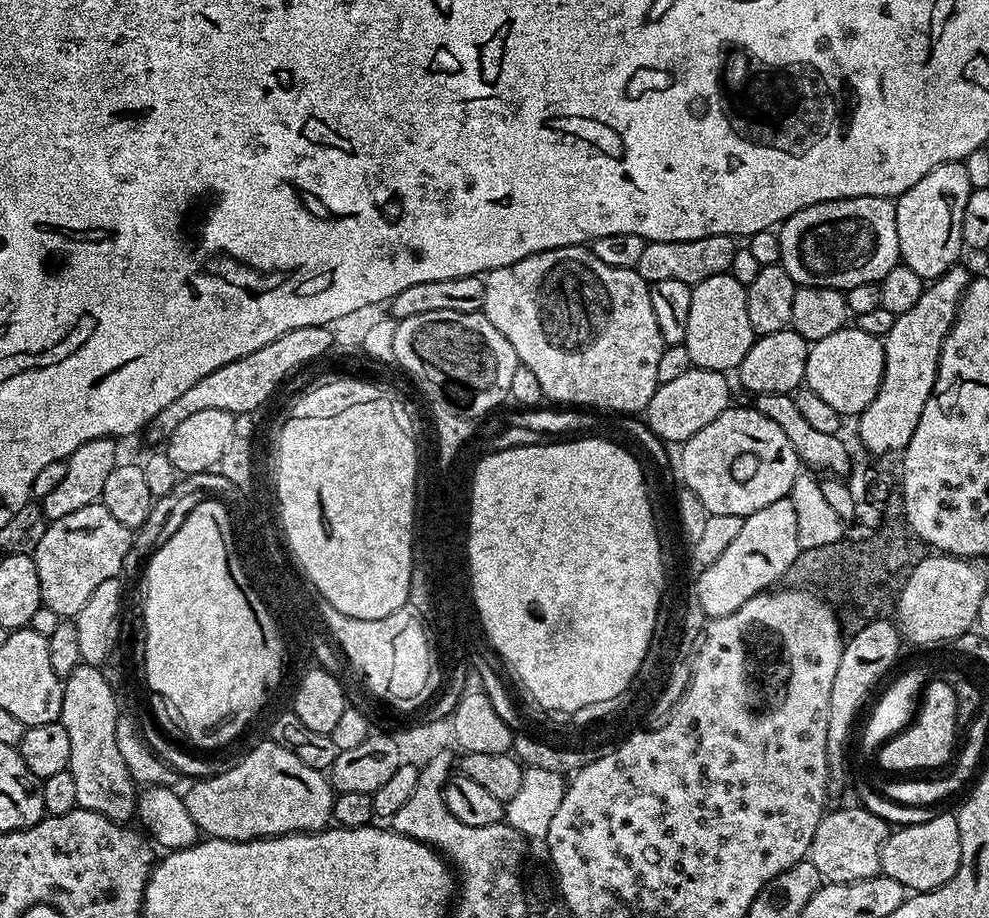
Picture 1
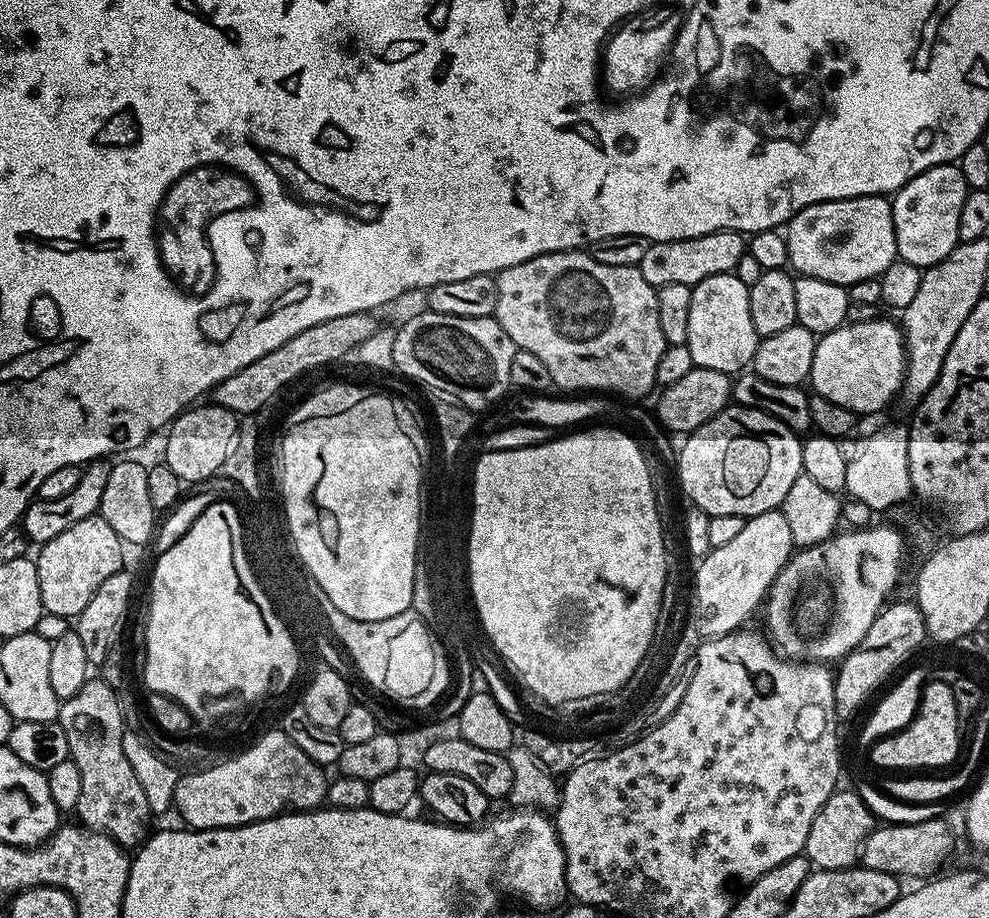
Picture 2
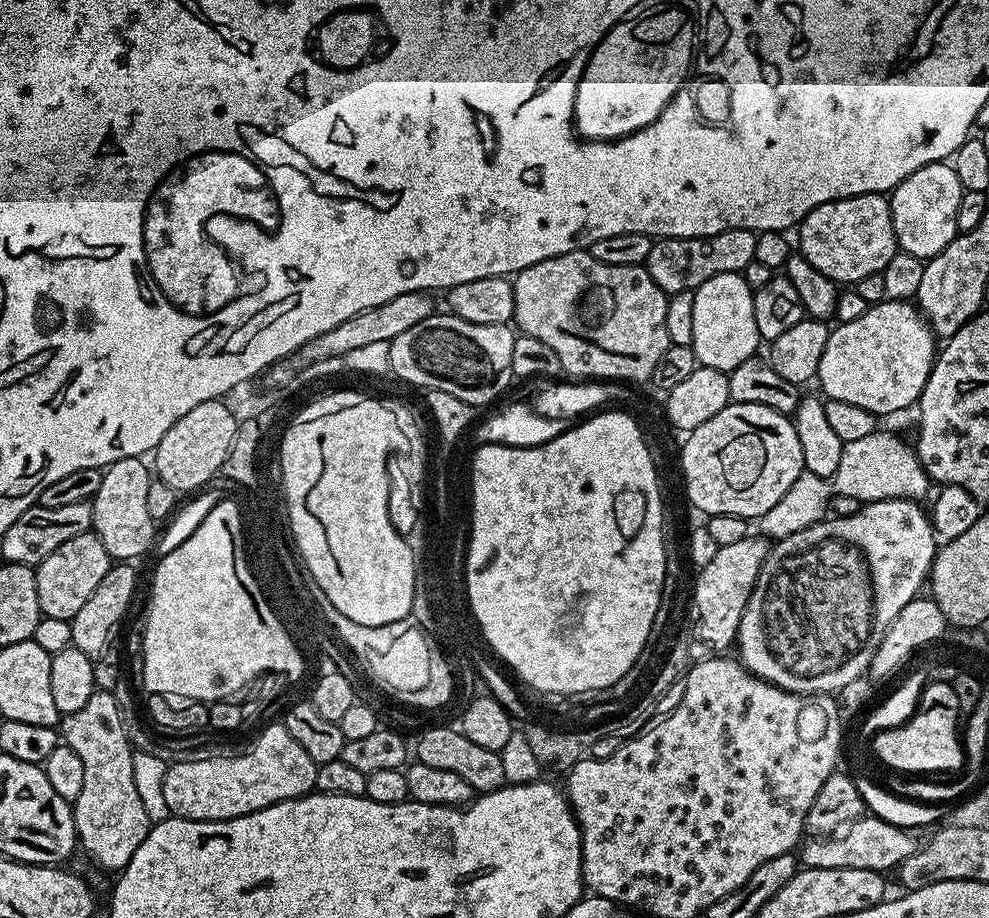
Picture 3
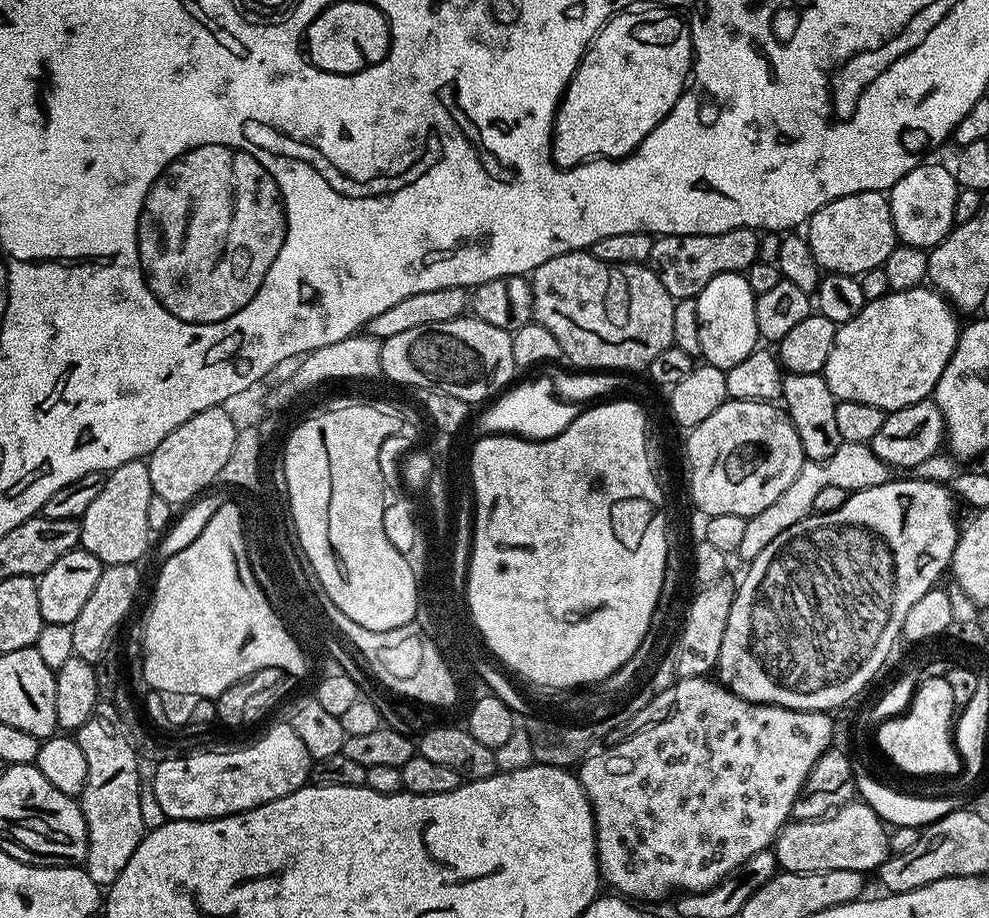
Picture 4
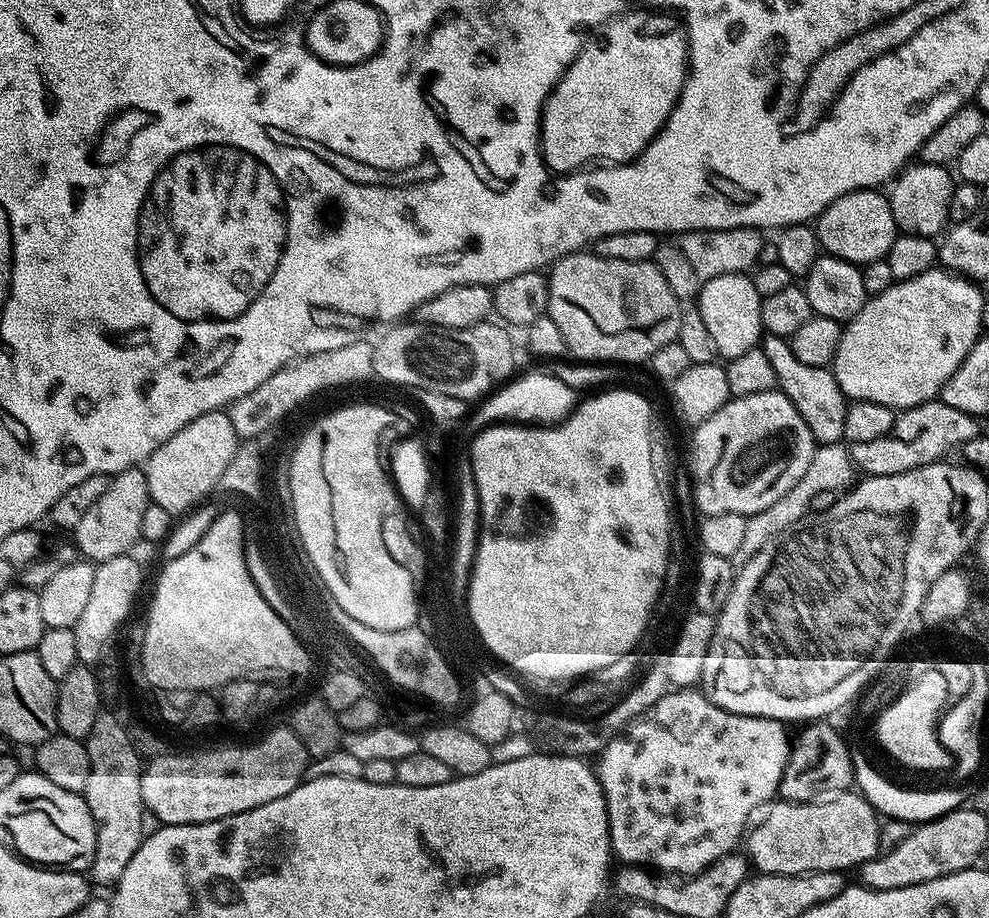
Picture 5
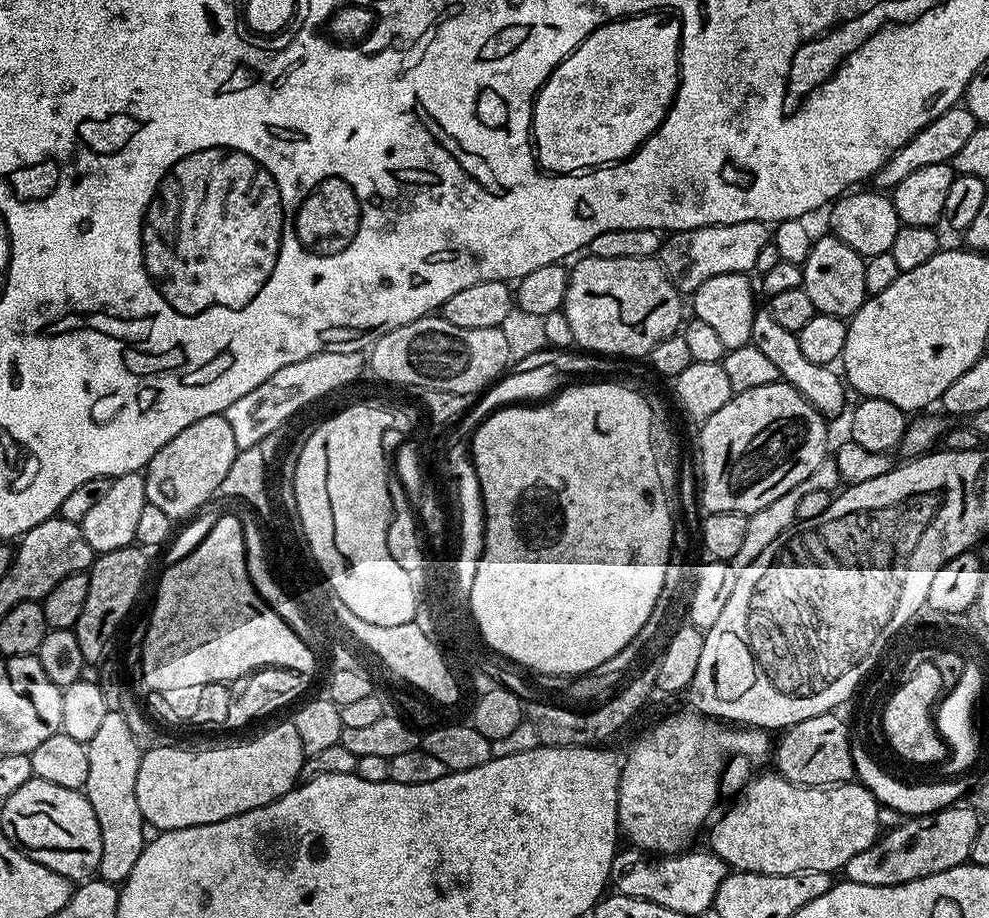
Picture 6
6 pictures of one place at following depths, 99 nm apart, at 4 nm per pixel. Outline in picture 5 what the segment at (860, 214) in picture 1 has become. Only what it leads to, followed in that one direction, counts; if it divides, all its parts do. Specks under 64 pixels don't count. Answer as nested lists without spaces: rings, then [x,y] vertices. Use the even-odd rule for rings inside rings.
[[[880,190],[851,192],[838,198],[815,221],[814,227],[820,247],[827,255],[836,256],[857,266],[885,259],[898,235],[890,202],[887,195]]]

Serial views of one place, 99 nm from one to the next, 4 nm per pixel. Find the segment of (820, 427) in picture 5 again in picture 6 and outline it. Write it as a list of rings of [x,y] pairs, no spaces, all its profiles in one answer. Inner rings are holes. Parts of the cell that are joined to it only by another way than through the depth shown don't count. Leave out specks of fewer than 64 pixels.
[[[767,310],[757,311],[751,343],[758,346],[758,350],[762,350],[762,354],[766,354],[766,359],[772,365],[778,366],[780,380],[789,384],[794,390],[798,390],[798,394],[806,397],[820,411],[821,416],[831,418],[843,410],[846,384],[841,373],[835,367],[827,364],[810,362],[810,358],[806,358],[806,354],[802,354],[802,346],[798,346],[797,333],[786,330],[780,323],[774,322],[774,318]]]

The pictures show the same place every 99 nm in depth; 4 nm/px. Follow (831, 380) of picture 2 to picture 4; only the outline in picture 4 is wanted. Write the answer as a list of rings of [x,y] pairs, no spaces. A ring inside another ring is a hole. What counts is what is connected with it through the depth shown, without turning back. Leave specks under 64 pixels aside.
[[[931,286],[901,292],[889,290],[882,298],[867,301],[852,321],[846,321],[836,329],[834,350],[830,350],[822,373],[826,386],[830,386],[837,400],[866,402],[866,406],[878,406],[885,413],[929,399],[935,393],[938,378],[942,378],[942,370],[946,370],[960,337],[962,324],[956,321],[955,315],[952,305]]]

